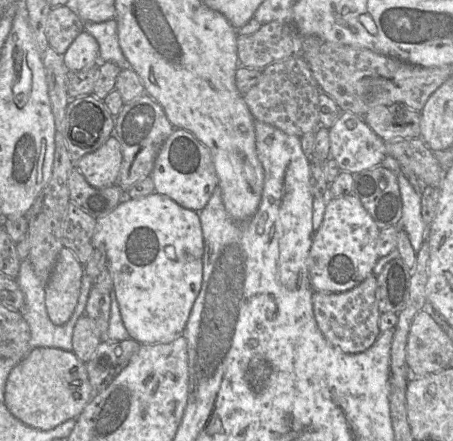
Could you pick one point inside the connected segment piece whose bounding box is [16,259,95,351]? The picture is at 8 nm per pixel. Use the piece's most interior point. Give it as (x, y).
(44, 333)

